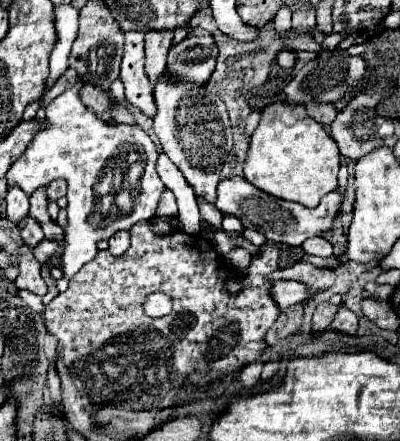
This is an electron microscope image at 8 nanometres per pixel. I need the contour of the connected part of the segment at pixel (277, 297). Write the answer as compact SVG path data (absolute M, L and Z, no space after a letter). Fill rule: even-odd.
M278 280L274 282L274 286L270 288L270 294L274 296L274 302L278 304L280 310L294 306L294 304L302 304L306 300L306 288L302 288L302 284L294 282L294 280Z

